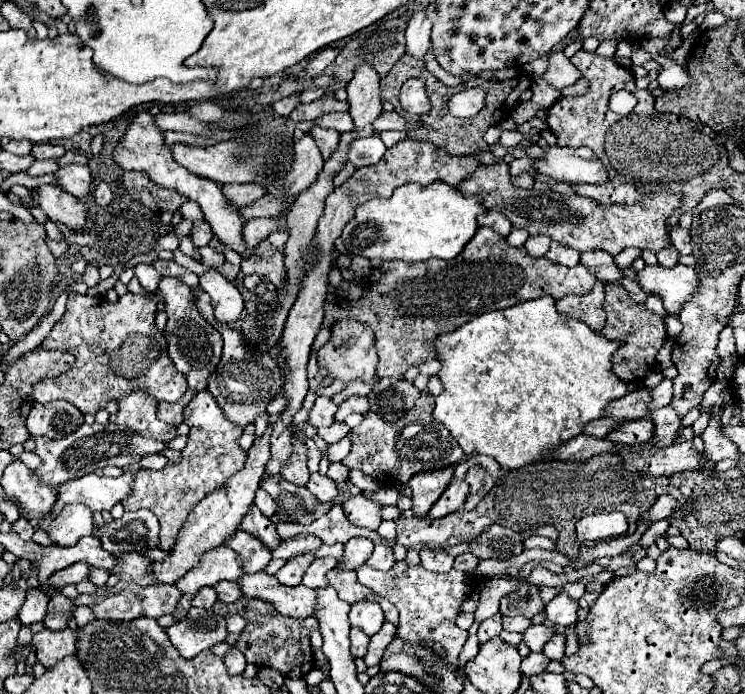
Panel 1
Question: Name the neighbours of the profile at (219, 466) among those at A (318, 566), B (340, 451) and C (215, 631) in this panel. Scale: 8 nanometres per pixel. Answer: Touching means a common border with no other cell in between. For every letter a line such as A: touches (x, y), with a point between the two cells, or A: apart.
A: apart
B: apart
C: apart

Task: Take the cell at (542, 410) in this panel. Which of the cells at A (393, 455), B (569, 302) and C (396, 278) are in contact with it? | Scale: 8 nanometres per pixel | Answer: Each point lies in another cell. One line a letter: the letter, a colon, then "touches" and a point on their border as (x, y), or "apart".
A: touches (441, 422)
B: touches (575, 318)
C: touches (477, 316)

